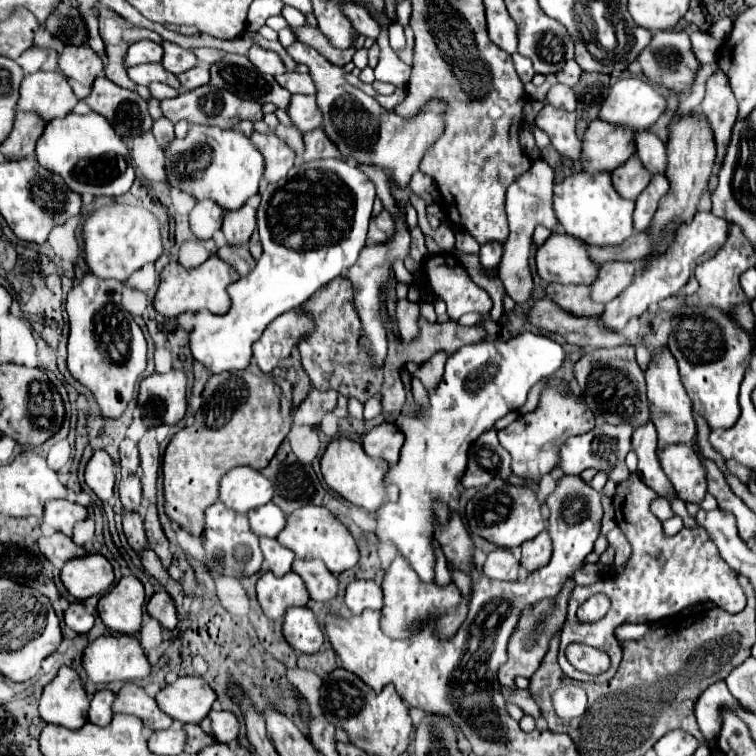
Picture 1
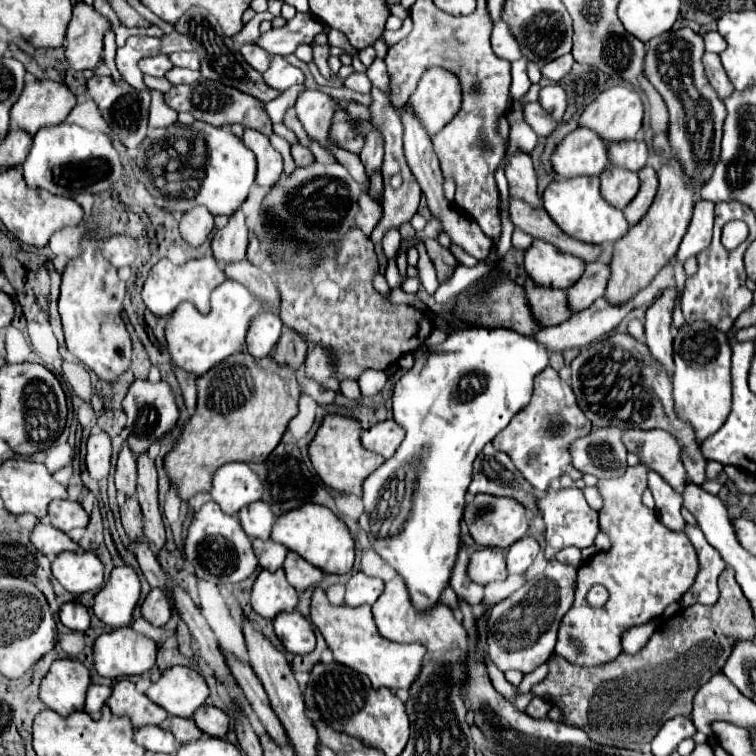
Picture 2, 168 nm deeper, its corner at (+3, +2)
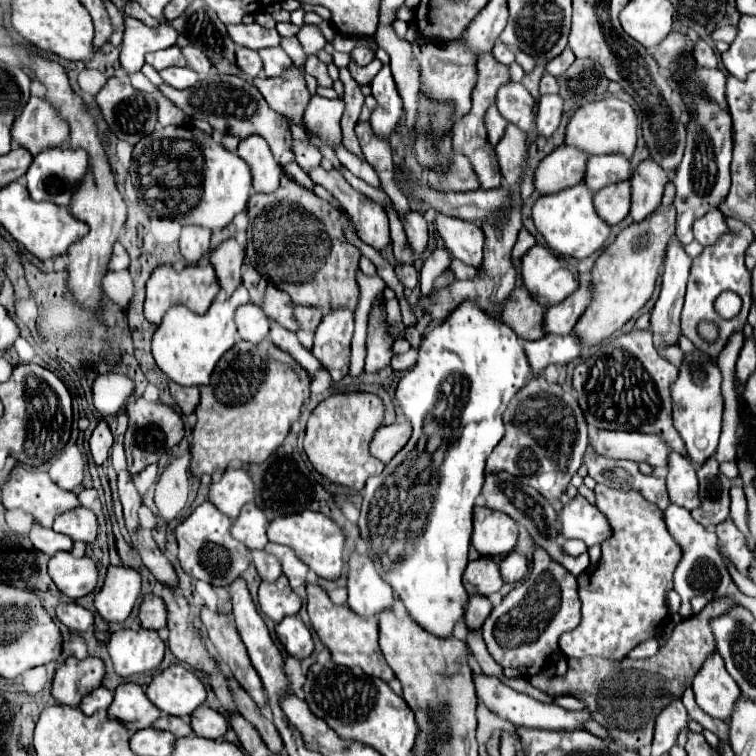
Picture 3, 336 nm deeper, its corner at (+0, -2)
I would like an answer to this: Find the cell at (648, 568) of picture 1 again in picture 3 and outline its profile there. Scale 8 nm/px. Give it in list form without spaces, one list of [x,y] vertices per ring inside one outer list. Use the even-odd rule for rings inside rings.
[[[596,485],[596,507],[606,515],[612,535],[602,543],[602,557],[588,571],[578,575],[578,595],[582,601],[582,621],[574,631],[568,631],[560,637],[560,651],[566,657],[606,657],[606,659],[622,659],[634,649],[638,643],[654,637],[656,623],[660,623],[668,615],[666,597],[674,589],[672,573],[678,567],[678,559],[682,557],[680,545],[672,539],[666,529],[664,513],[648,503],[640,491],[618,491],[606,485]]]

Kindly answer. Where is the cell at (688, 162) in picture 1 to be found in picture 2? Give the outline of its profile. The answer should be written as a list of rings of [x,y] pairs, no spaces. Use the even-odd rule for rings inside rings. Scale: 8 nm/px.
[[[669,159],[657,171],[657,175],[659,175],[659,191],[655,195],[651,209],[645,213],[645,217],[637,225],[629,227],[625,237],[615,241],[613,257],[609,263],[611,277],[607,283],[607,291],[603,295],[613,305],[623,305],[635,299],[635,295],[653,281],[659,269],[675,257],[679,243],[689,227],[691,213],[693,213],[693,191],[689,189],[689,181],[683,175],[679,161]]]

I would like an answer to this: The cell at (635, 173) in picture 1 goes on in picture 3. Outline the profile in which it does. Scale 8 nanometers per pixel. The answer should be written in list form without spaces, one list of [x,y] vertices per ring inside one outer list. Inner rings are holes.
[[[620,181],[620,183],[614,183],[614,185],[608,185],[608,187],[600,189],[594,195],[594,207],[596,207],[598,215],[608,225],[616,225],[630,211],[630,197],[632,197],[630,183],[628,181]]]

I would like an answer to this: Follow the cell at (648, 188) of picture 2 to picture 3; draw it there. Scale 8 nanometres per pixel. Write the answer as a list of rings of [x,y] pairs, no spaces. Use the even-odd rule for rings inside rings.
[[[652,159],[642,161],[634,169],[634,173],[630,177],[630,183],[632,183],[632,209],[630,209],[630,217],[634,221],[646,219],[660,205],[666,181],[668,181],[668,175]]]

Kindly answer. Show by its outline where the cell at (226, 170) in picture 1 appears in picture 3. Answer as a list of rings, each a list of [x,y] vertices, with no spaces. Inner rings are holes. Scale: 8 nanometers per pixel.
[[[156,127],[154,133],[142,137],[132,153],[132,167],[130,167],[132,185],[142,199],[142,207],[150,217],[164,217],[174,219],[180,225],[202,225],[208,229],[224,229],[234,215],[246,209],[250,189],[252,189],[252,171],[242,157],[224,149],[222,143],[214,141],[212,135],[186,129],[186,127]]]

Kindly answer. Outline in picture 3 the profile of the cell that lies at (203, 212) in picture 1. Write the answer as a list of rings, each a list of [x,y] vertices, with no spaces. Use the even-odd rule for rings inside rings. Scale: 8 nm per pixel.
[[[186,225],[180,235],[180,253],[184,255],[184,259],[190,263],[196,263],[208,251],[210,235],[212,231],[206,227]]]

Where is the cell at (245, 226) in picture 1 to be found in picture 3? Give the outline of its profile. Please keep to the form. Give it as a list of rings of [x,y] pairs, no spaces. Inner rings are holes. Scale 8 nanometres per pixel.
[[[234,239],[222,241],[212,253],[210,253],[210,263],[216,269],[216,277],[220,287],[230,295],[242,277],[242,261],[244,261],[244,247]]]

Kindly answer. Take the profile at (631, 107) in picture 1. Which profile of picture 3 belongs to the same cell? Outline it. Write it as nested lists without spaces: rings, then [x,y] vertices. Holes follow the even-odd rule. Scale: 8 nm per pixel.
[[[606,97],[594,103],[582,105],[570,119],[566,129],[566,145],[574,145],[588,155],[604,155],[604,153],[622,153],[632,157],[636,149],[636,133],[638,133],[638,117],[630,103],[618,97]]]

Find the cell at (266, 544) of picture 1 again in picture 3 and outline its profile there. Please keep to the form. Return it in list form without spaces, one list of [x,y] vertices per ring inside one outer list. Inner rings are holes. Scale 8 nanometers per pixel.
[[[252,551],[252,561],[254,561],[254,565],[264,581],[274,581],[282,575],[280,561],[266,551]]]

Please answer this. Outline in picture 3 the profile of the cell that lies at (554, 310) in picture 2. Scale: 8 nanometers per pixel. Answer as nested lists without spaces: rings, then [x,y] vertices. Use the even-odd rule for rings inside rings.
[[[520,285],[512,291],[510,299],[504,303],[502,321],[510,325],[520,339],[534,341],[546,335],[546,331],[542,331],[544,315],[546,315],[546,307],[540,305],[538,301],[532,301],[528,289]]]

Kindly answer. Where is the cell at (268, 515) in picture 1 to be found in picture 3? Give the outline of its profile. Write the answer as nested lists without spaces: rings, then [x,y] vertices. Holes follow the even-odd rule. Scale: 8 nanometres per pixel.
[[[254,503],[244,505],[240,517],[232,523],[232,535],[234,539],[242,541],[248,549],[264,549],[268,543],[266,537],[268,519],[260,507]]]

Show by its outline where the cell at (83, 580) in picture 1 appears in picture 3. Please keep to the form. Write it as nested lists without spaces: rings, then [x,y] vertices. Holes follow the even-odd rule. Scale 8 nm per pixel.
[[[58,551],[48,567],[56,587],[70,599],[80,599],[92,593],[98,585],[98,569],[90,557],[76,559],[66,551]]]

